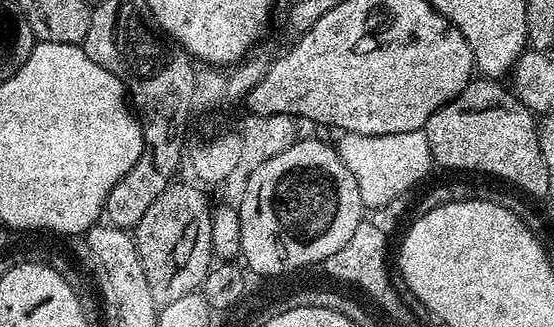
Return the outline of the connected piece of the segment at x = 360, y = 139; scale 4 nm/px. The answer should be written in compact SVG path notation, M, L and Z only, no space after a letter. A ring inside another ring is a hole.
M420 129L395 135L359 135L346 133L335 141L337 153L347 163L359 183L362 206L372 211L391 202L396 196L409 193L416 181L421 181L434 168L427 135Z

